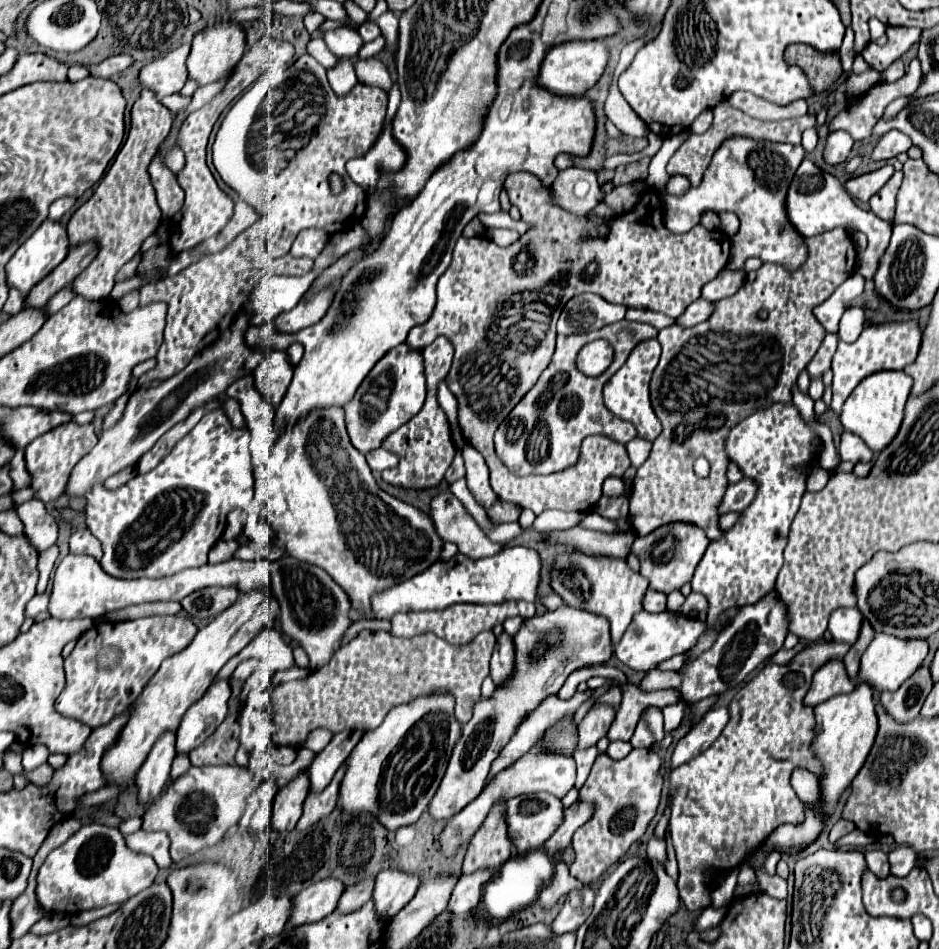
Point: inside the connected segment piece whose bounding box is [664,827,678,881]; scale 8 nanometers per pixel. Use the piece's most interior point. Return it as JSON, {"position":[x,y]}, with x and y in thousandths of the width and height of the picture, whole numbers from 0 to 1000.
{"position":[715,911]}

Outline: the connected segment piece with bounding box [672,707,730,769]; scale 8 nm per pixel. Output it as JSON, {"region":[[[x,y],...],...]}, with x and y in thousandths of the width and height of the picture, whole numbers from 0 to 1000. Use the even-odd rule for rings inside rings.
{"region":[[[758,745],[750,758],[735,768],[735,772],[722,781],[718,796],[716,796],[716,810],[739,800],[745,796],[752,787],[758,785],[758,781],[769,772],[773,766],[773,760],[777,760],[775,745]]]}

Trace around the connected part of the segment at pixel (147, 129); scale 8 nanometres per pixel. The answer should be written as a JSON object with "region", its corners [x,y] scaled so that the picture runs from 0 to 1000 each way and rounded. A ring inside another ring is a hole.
{"region":[[[153,94],[141,113],[138,138],[134,140],[134,146],[126,163],[121,165],[100,205],[75,229],[72,233],[75,258],[83,258],[92,252],[100,252],[109,258],[102,273],[77,298],[83,311],[89,311],[92,315],[98,317],[113,315],[121,302],[121,290],[126,288],[126,283],[149,264],[151,254],[158,248],[162,248],[164,241],[168,239],[173,224],[166,214],[164,197],[160,193],[158,174],[164,168],[168,153],[177,146],[181,138],[181,128],[183,119],[170,111],[164,96]]]}

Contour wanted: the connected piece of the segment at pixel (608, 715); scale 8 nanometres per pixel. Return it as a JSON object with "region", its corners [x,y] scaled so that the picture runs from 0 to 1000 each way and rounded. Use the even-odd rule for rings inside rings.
{"region":[[[633,743],[616,764],[616,789],[635,785],[647,772],[654,756],[656,749],[647,743]]]}

